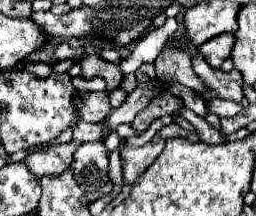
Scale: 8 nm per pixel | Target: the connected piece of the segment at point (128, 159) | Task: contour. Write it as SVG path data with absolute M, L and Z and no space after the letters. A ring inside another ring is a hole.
M169 124L169 126L165 126L163 130L159 130L149 144L145 144L145 146L141 146L141 148L129 148L129 146L125 146L125 148L121 150L123 184L133 184L135 178L137 178L139 174L143 174L143 170L161 154L163 144L165 144L165 140L167 140L169 136L185 136L185 138L189 138L189 140L199 140L197 134L189 134L189 132L181 130L181 128L175 126L175 124Z

